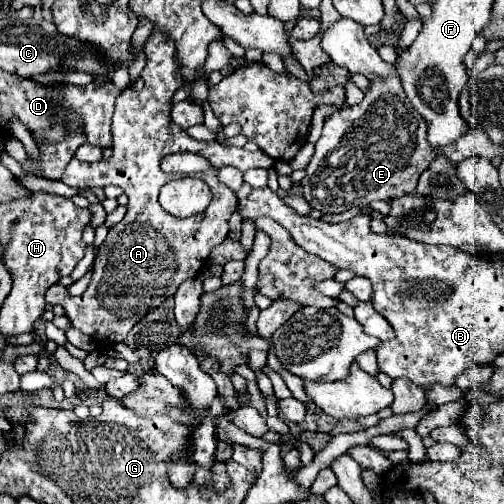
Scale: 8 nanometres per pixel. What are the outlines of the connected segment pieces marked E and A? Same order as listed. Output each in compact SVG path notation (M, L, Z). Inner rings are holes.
M374 80L358 106L344 108L324 122L322 136L316 142L316 152L306 166L306 176L302 180L304 198L312 208L330 214L340 214L354 206L368 206L372 200L388 200L396 196L400 198L416 188L418 176L428 168L436 152L438 150L430 148L426 142L424 118L412 108L400 80Z
M154 32L144 52L146 66L140 74L146 82L144 90L124 90L116 100L112 122L114 154L92 164L84 164L72 158L62 176L66 186L105 188L113 184L120 186L128 196L126 218L108 232L106 242L100 246L88 290L80 298L70 298L62 284L54 284L46 290L46 302L64 306L72 324L100 346L114 346L124 342L140 318L160 306L168 296L174 296L184 280L194 278L206 266L210 250L226 238L228 220L238 204L236 194L218 182L214 170L208 170L191 176L203 180L210 187L214 194L212 204L202 214L190 218L176 218L166 214L166 210L158 204L158 192L162 184L178 178L178 174L162 172L160 160L168 154L196 150L196 154L208 158L214 166L233 166L243 173L249 169L272 168L275 162L262 150L249 152L236 146L224 146L220 142L200 142L190 138L182 128L176 128L176 124L168 120L168 102L180 88L174 44L166 36Z

